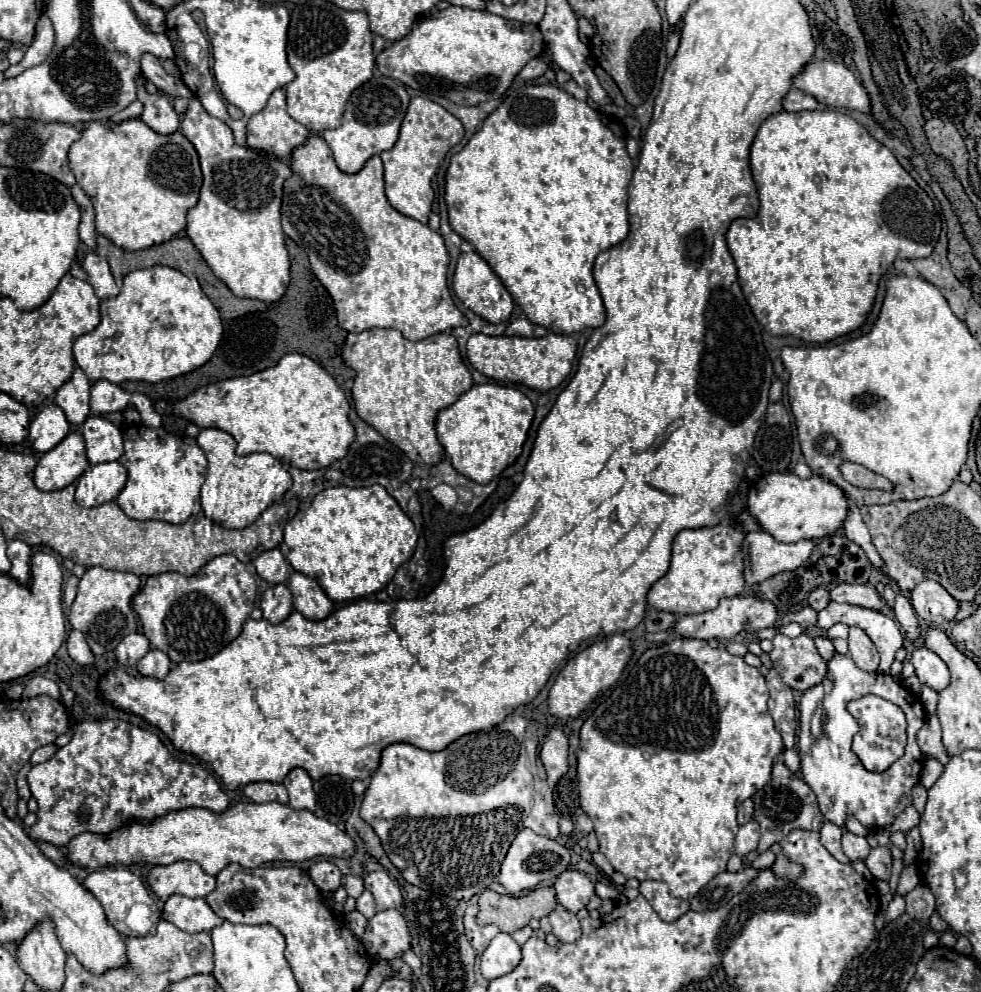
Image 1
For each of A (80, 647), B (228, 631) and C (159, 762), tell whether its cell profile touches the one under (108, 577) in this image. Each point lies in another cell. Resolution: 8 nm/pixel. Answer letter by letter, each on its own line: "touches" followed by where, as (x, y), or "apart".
A: touches (85, 640)
B: touches (134, 610)
C: apart

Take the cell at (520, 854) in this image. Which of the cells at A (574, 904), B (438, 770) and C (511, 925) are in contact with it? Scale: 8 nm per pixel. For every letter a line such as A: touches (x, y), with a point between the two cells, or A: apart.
A: touches (560, 874)
B: touches (506, 853)
C: touches (522, 894)

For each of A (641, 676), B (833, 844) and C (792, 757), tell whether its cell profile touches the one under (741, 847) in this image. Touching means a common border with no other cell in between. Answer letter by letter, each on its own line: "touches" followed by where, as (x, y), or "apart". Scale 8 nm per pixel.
A: touches (734, 838)
B: apart
C: apart

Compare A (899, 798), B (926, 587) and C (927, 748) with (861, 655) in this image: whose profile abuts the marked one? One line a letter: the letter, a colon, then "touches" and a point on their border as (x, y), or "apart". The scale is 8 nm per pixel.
A: touches (858, 666)
B: apart
C: apart

